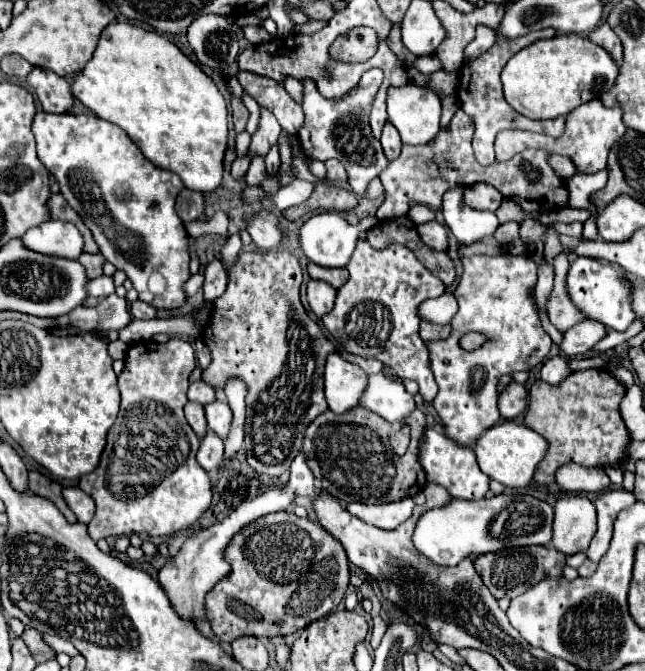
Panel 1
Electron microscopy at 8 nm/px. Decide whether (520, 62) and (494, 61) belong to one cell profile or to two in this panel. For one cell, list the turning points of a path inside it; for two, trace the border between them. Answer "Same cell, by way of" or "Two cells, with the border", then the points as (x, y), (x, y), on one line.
Two cells, with the border (518, 53), (515, 53), (511, 60), (507, 61), (507, 64), (501, 71), (502, 90), (505, 101), (519, 115), (527, 117), (527, 119), (542, 120)

